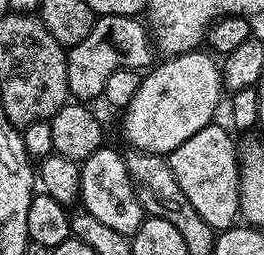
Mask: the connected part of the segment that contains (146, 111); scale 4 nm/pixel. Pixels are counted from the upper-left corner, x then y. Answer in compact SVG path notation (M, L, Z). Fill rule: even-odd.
M197 48L188 54L173 54L163 59L164 63L153 65L140 79L138 93L128 106L123 107L124 138L133 150L145 150L148 154L171 154L178 144L190 140L194 132L213 125L216 109L221 109L222 99L226 94L222 66L211 53Z

